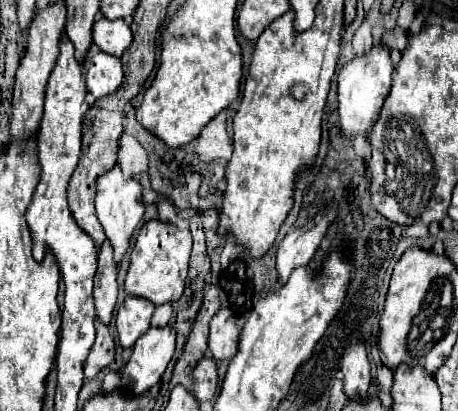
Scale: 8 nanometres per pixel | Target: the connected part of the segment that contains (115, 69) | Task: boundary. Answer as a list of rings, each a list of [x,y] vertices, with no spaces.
[[[96,52],[86,62],[86,86],[90,94],[100,100],[106,94],[114,94],[118,86],[122,84],[124,72],[122,62],[116,56],[110,56],[106,52]]]

